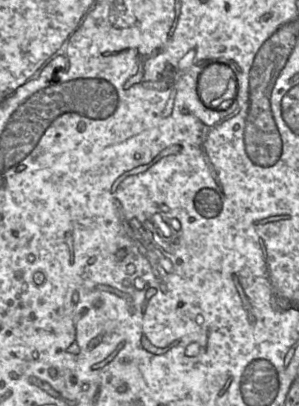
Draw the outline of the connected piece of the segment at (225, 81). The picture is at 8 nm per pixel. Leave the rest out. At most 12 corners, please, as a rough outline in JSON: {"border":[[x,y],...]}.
{"border":[[212,63],[198,78],[198,96],[210,109],[231,104],[237,77]]}

